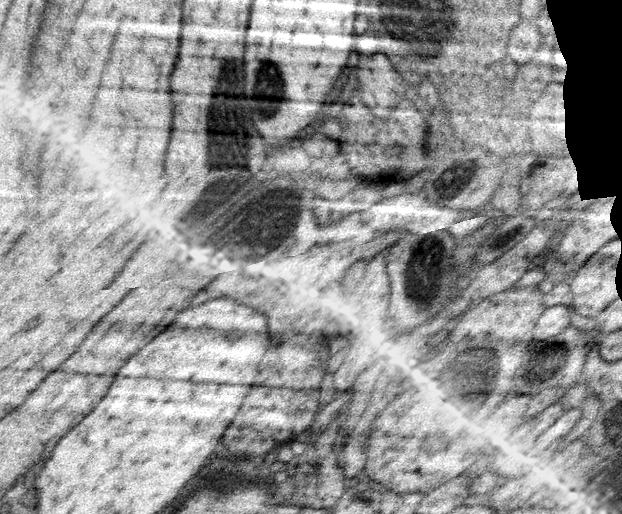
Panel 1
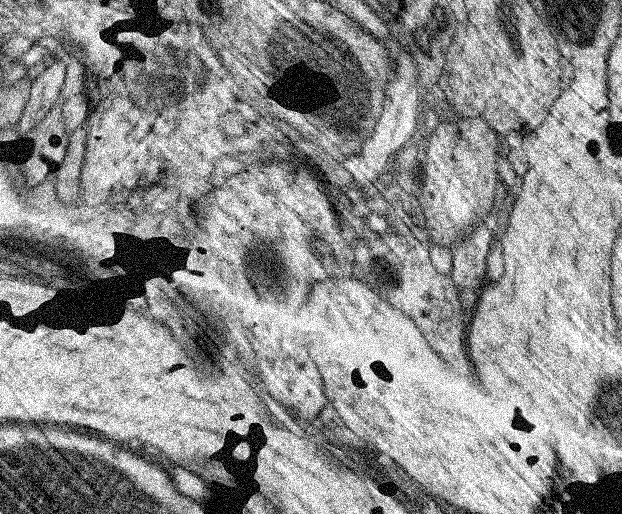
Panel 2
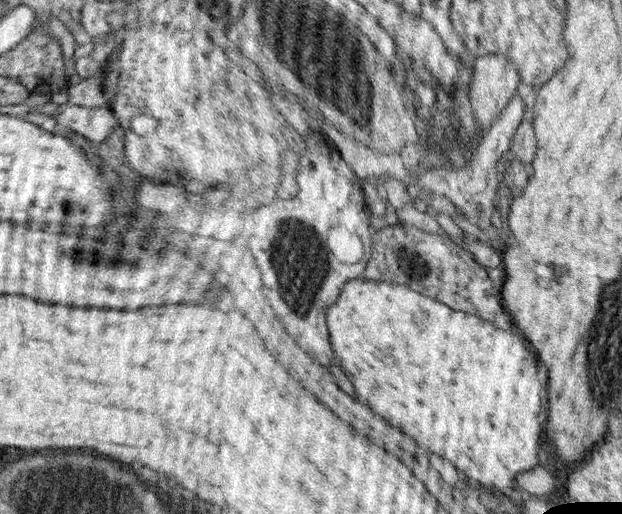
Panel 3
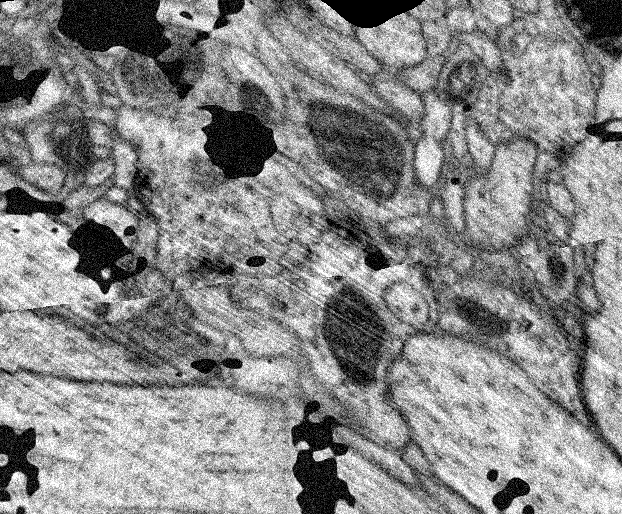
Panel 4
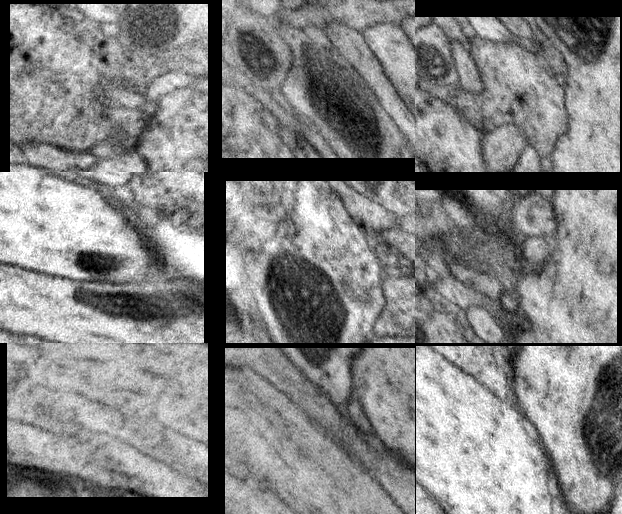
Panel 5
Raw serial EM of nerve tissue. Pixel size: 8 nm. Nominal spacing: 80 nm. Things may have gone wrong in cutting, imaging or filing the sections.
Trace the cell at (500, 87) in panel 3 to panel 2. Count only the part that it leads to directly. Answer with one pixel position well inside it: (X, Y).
(460, 181)

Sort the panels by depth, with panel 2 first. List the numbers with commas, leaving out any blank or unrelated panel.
2, 4, 3, 5, 1

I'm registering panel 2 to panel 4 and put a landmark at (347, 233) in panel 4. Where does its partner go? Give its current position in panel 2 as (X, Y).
(295, 160)

